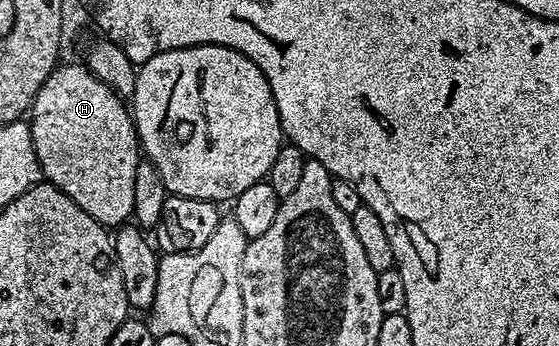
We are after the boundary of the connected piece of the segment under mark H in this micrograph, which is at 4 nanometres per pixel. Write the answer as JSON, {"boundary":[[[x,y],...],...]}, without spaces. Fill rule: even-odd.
{"boundary":[[[60,63],[51,71],[49,78],[45,78],[41,90],[37,90],[29,113],[31,141],[46,183],[60,188],[98,224],[115,230],[132,219],[134,179],[141,161],[139,135],[135,133],[135,122],[124,97],[101,82],[101,78],[92,74],[90,68],[79,64]]]}

